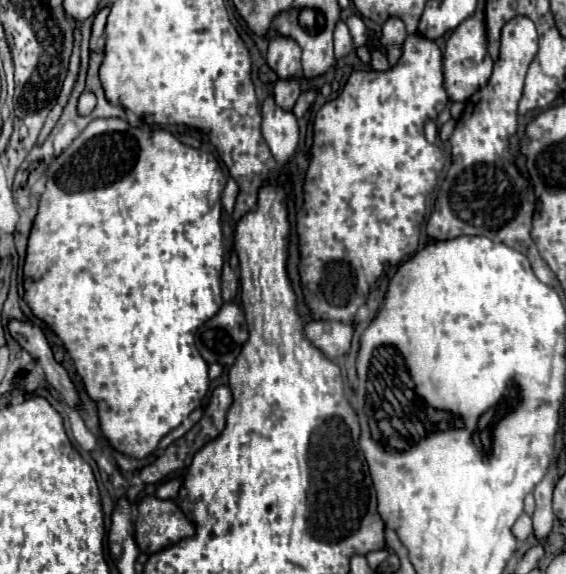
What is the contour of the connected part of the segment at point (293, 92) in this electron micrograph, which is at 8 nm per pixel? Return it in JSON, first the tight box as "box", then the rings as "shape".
{"box":[273,78,299,110],"shape":[[[299,78],[295,80],[277,80],[275,88],[273,88],[273,98],[275,104],[283,110],[291,110],[293,104],[299,98]]]}

